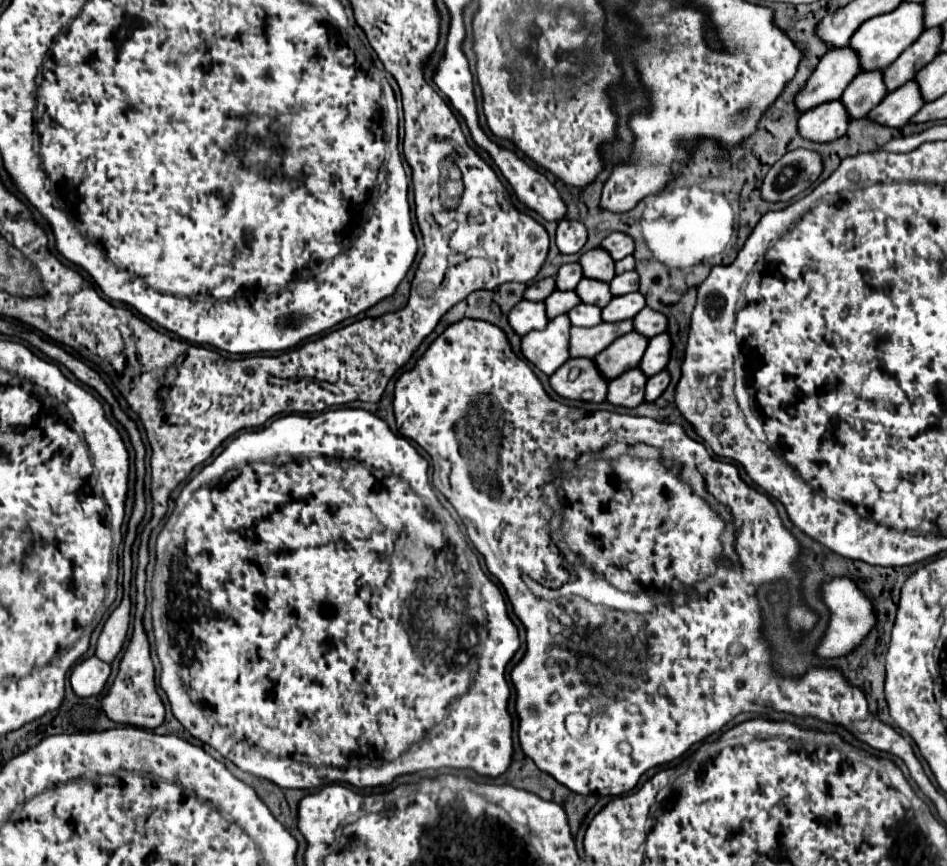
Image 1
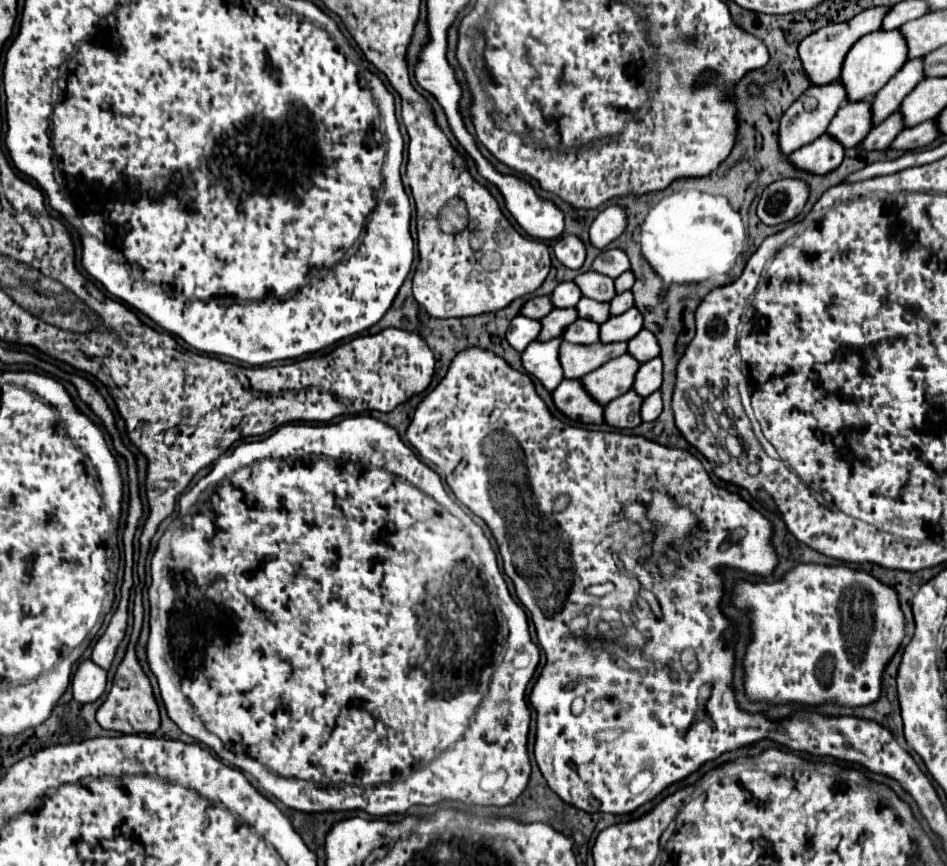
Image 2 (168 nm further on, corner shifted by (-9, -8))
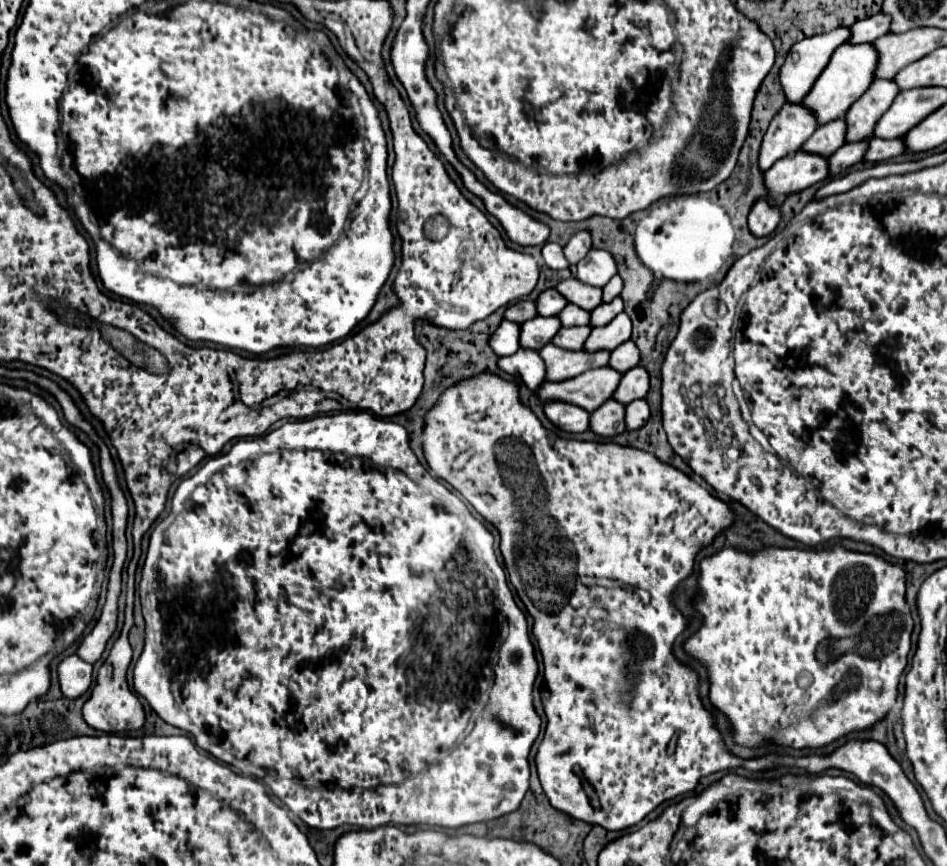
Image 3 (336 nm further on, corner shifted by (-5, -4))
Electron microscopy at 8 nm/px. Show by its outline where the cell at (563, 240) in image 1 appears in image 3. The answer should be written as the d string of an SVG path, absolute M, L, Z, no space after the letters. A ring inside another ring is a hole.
M545 243L543 245L543 259L551 269L567 269L569 261L565 261L563 247L559 243Z

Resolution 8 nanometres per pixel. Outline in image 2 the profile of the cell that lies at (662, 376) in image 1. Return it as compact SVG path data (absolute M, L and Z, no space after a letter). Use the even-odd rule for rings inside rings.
M661 391L657 393L651 393L647 399L643 399L643 405L641 405L641 421L649 423L649 421L655 421L663 411L663 403L661 403Z

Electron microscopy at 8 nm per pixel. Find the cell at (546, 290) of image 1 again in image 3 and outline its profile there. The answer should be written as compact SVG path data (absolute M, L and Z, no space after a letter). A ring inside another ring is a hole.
M529 299L517 301L515 305L511 305L511 307L505 311L505 319L515 321L515 323L525 323L525 321L533 319L535 315L537 315L535 301L529 301Z

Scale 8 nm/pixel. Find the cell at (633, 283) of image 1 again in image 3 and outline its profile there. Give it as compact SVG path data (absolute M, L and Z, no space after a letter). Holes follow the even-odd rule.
M615 297L611 303L601 303L597 309L591 311L591 327L609 323L609 321L611 321L615 315L619 315L621 311L623 311L623 301L621 301L621 297Z

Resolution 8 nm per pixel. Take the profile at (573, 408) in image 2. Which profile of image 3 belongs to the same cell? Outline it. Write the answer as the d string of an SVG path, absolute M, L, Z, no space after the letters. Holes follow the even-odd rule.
M547 401L545 415L551 423L569 433L583 433L585 429L589 429L589 413L565 401Z

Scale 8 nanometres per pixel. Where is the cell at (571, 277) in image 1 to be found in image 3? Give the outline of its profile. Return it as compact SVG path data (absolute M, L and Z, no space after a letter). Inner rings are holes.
M555 287L543 291L537 299L537 313L543 317L551 317L551 315L559 315L561 309L565 307L565 297L561 297L561 293L557 293Z

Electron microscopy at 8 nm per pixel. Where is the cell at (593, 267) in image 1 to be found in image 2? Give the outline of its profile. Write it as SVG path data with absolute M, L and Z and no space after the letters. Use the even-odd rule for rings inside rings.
M587 271L587 273L581 273L575 277L573 281L583 297L589 297L593 301L601 301L601 303L609 303L613 297L615 297L615 287L613 287L613 281L609 281L609 277L601 277L599 273L593 273L593 271Z

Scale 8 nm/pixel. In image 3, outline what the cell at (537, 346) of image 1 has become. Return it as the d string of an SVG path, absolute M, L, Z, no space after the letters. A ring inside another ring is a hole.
M519 349L509 357L501 357L499 367L509 375L519 377L533 391L545 383L545 361L541 361L539 351L535 349Z

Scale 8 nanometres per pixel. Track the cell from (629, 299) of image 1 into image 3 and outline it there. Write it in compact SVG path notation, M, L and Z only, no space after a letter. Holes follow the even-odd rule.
M623 311L611 323L607 323L603 327L593 327L583 349L587 349L587 351L609 349L609 351L613 351L617 345L621 345L627 339L631 339L631 319Z

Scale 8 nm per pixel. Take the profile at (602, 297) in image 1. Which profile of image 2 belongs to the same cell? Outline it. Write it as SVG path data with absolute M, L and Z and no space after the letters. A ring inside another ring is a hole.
M581 297L577 303L577 315L579 319L589 319L595 323L605 323L609 319L609 303L599 303L599 301L589 301L587 297Z

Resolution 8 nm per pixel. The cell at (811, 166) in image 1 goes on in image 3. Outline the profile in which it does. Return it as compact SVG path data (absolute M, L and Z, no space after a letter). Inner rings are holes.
M761 197L749 213L749 229L753 235L771 235L781 221L781 209L771 205L767 197Z

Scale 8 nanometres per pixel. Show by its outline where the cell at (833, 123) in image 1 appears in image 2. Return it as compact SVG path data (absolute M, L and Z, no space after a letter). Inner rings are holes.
M827 133L789 155L789 163L795 165L795 169L813 175L827 175L835 171L841 165L841 161L843 161L843 147L837 141L831 141Z

